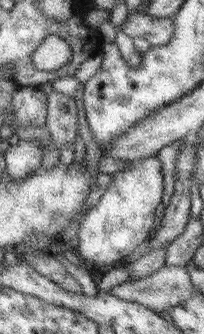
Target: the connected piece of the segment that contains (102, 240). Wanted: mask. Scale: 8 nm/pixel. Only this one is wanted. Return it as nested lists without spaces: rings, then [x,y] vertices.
[[[158,154],[149,158],[128,161],[130,161],[128,167],[113,174],[114,179],[111,185],[104,190],[99,202],[84,214],[80,223],[78,245],[73,249],[81,258],[90,260],[98,266],[114,265],[115,262],[134,254],[135,250],[147,240],[149,232],[151,232],[153,224],[155,224],[155,210],[162,203],[163,173]]]

